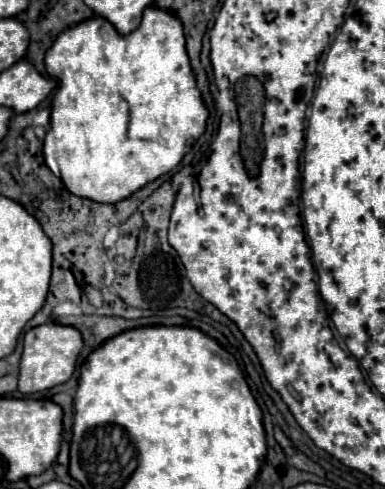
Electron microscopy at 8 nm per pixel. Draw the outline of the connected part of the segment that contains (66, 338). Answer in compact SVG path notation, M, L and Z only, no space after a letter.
M45 323L45 325L39 325L31 331L27 331L25 333L23 357L21 357L19 391L23 395L29 395L29 393L45 391L45 389L51 389L55 385L69 381L69 377L75 371L81 349L83 349L83 339L81 339L81 333L75 327Z

